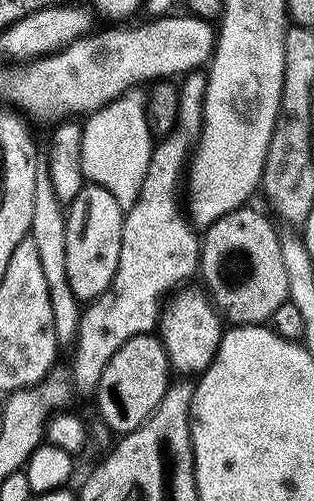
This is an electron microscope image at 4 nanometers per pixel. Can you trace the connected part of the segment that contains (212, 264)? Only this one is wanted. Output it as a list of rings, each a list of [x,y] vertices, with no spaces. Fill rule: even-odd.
[[[243,206],[216,218],[200,240],[200,277],[204,291],[219,313],[234,326],[265,325],[273,321],[276,310],[287,303],[290,295],[284,258],[280,258],[279,229],[270,225],[269,215],[266,217],[250,207]]]

